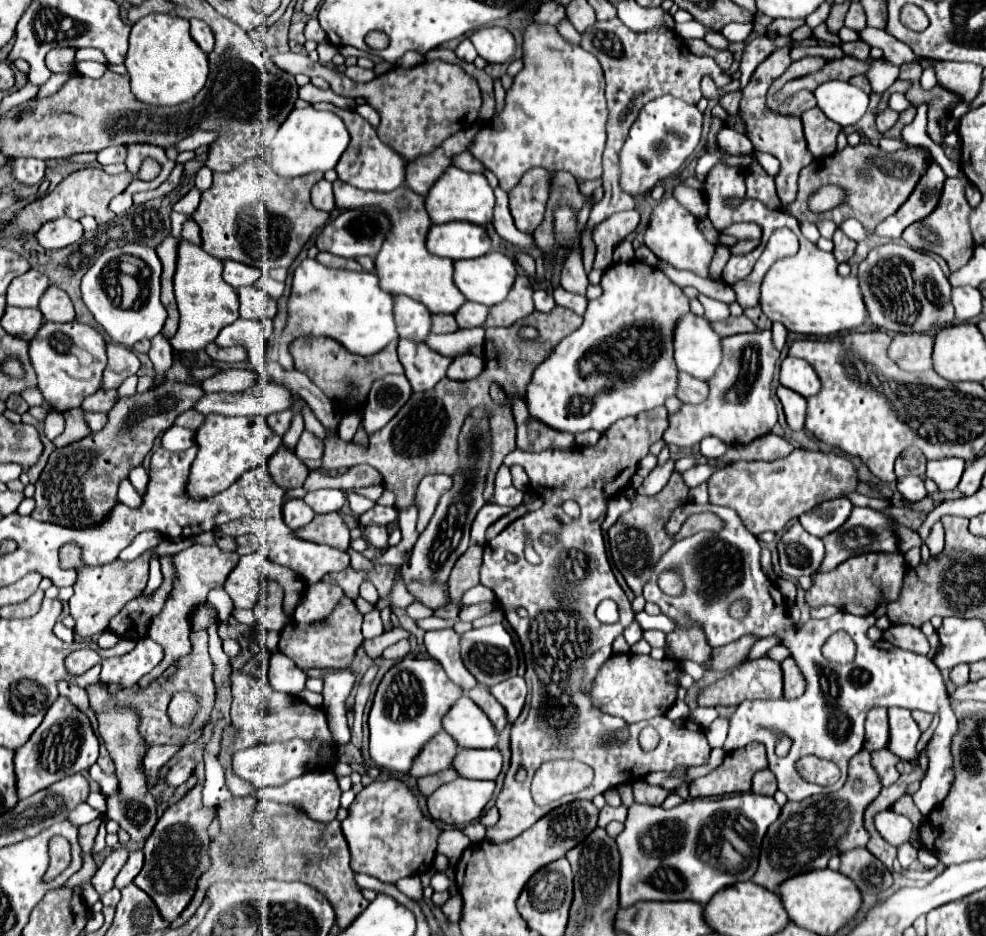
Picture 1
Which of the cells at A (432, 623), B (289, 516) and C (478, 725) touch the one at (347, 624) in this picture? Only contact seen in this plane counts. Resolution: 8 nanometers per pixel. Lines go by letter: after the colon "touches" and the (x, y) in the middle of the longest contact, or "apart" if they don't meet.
A: apart
B: apart
C: apart

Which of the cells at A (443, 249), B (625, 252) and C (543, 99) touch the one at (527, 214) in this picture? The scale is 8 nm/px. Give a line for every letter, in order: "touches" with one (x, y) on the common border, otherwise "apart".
A: apart
B: apart
C: touches (526, 171)

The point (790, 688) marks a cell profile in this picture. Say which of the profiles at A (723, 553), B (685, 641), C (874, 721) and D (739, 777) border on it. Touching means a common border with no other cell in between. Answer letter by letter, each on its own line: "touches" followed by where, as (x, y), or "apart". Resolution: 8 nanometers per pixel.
A: touches (803, 679)
B: apart
C: apart
D: apart

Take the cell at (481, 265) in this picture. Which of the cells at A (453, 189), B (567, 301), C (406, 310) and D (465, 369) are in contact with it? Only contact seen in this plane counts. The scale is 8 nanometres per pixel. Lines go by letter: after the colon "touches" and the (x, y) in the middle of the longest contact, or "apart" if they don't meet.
A: apart
B: apart
C: apart
D: apart

